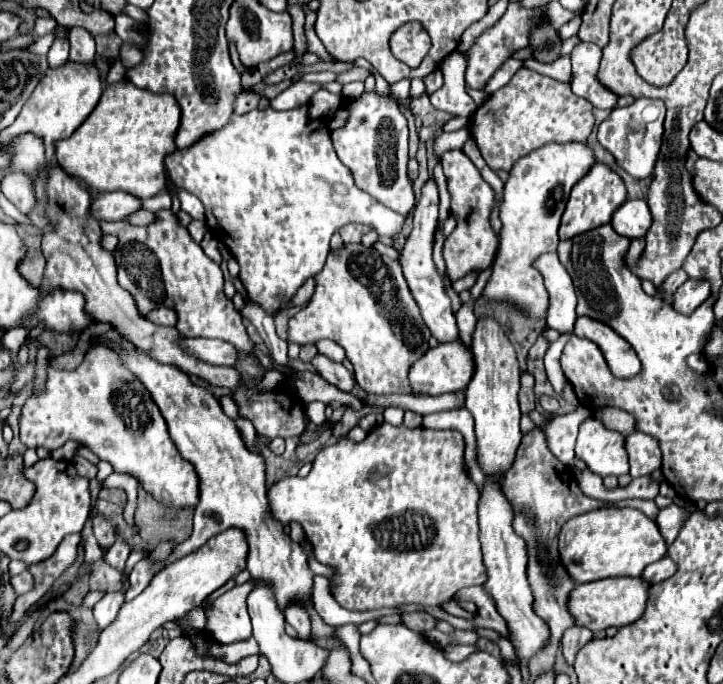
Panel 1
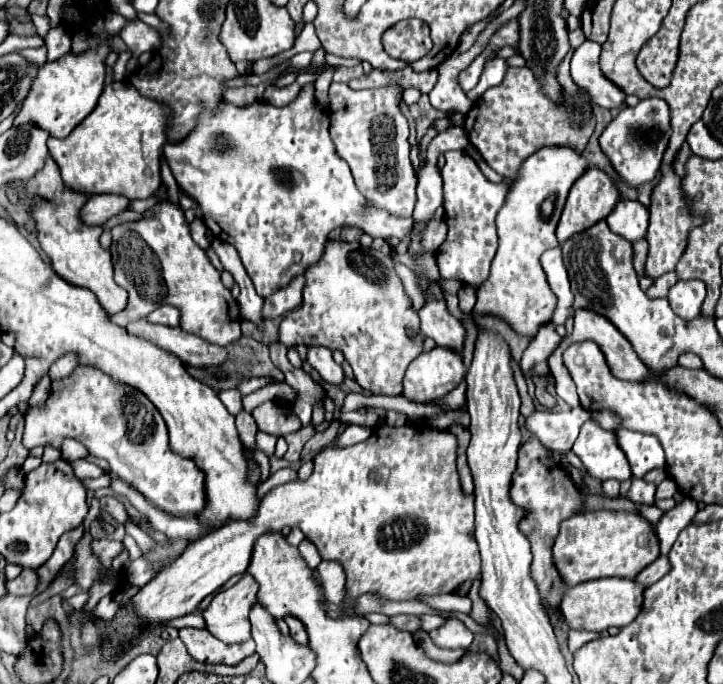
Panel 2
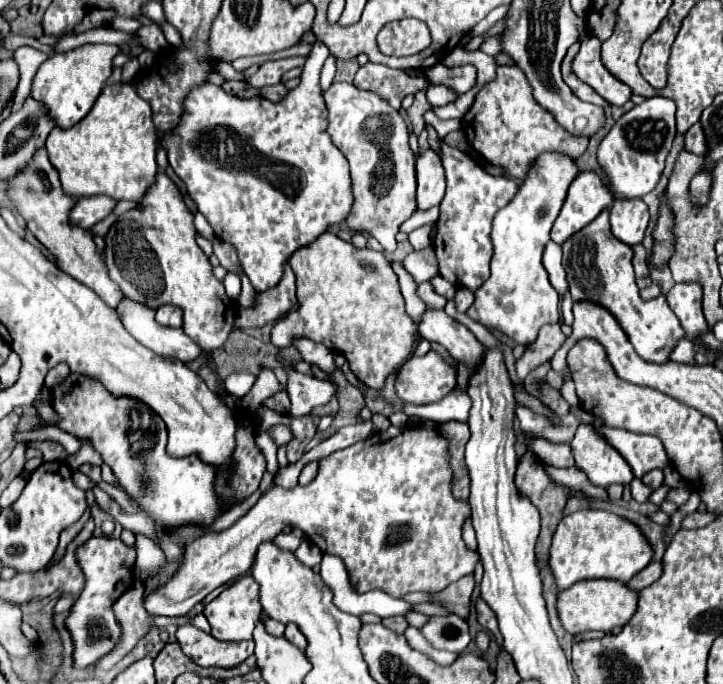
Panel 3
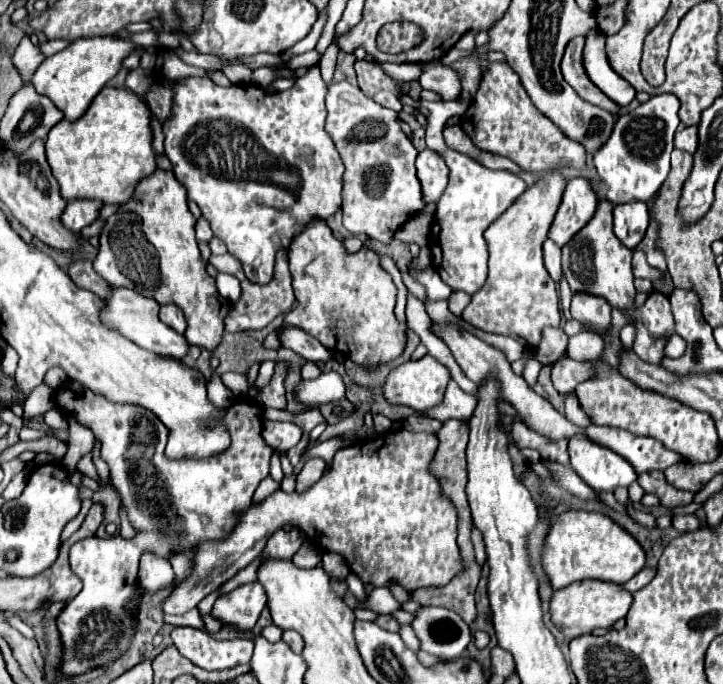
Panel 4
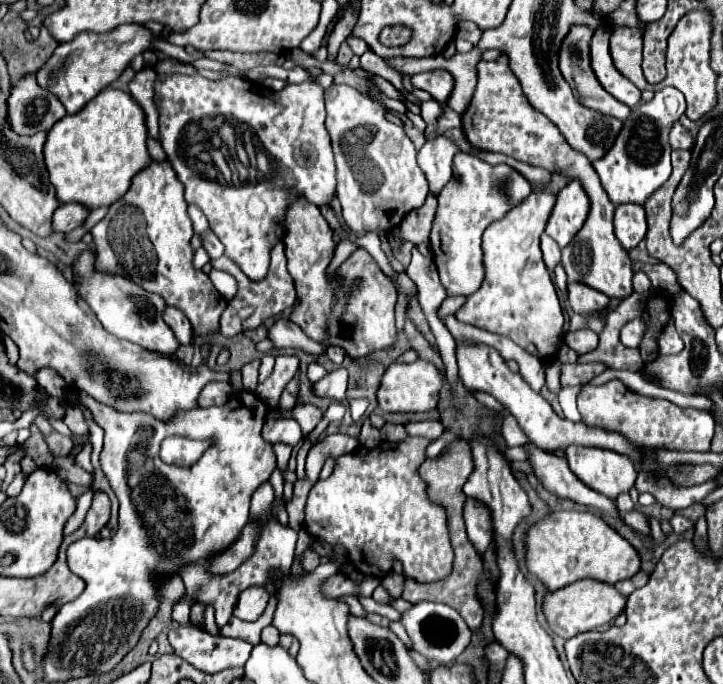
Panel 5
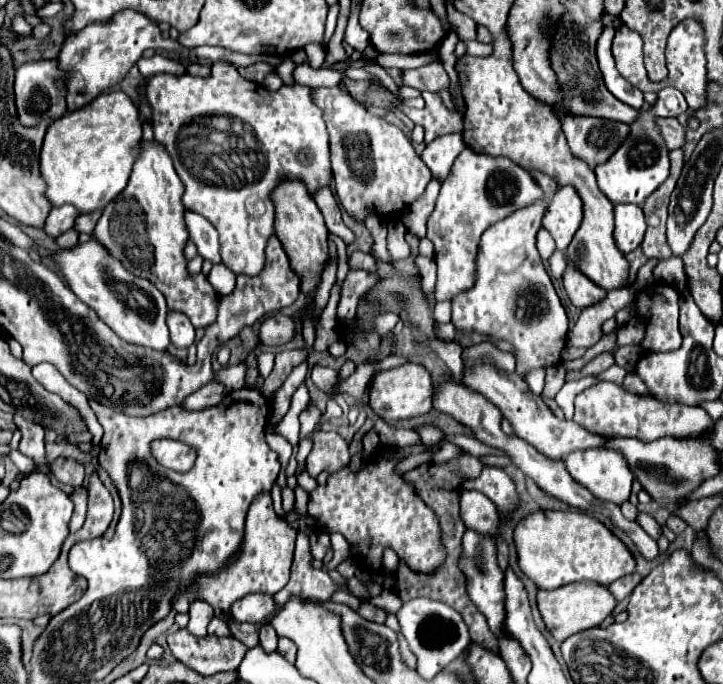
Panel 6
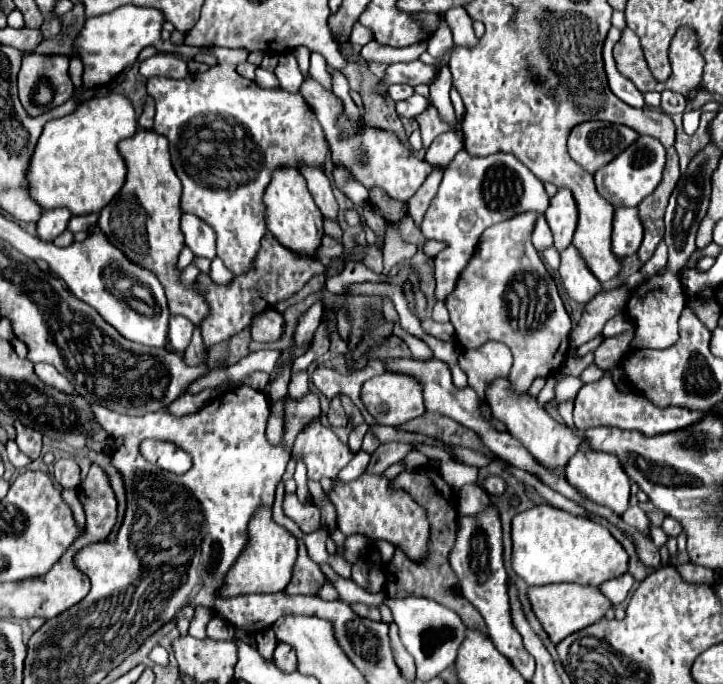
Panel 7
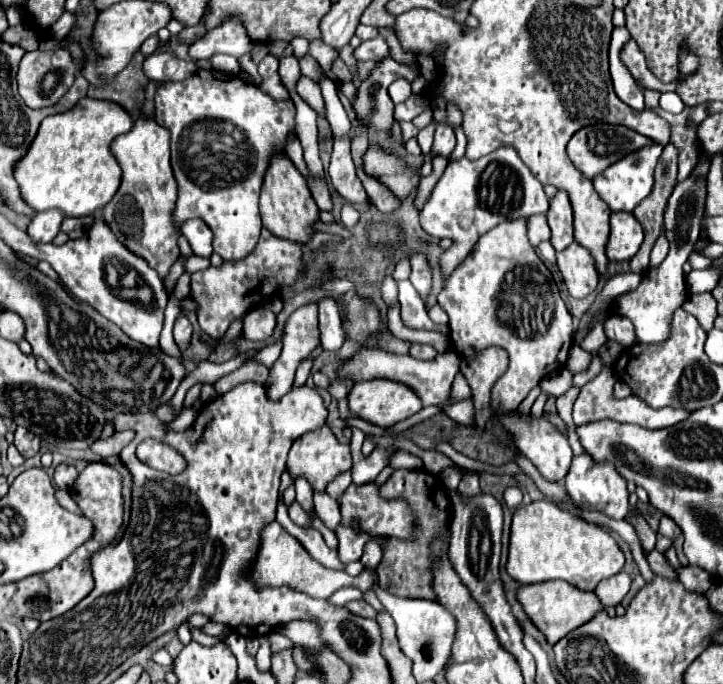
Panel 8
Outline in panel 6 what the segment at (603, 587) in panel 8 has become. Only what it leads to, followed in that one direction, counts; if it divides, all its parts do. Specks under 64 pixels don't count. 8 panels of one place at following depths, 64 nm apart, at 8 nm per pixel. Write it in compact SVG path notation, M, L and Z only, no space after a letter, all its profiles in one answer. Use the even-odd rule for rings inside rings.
M634 572L634 574L630 574L630 576L622 576L622 578L618 578L616 582L612 582L610 586L608 586L608 590L616 596L616 600L624 600L626 596L630 596L630 592L638 586L642 582L642 576L638 574L638 572Z

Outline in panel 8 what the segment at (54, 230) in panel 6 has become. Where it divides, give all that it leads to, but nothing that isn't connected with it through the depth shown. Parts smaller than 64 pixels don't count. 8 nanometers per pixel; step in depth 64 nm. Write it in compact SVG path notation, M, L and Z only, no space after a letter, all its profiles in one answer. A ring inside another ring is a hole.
M48 210L48 212L38 212L30 226L28 226L28 236L34 242L52 242L54 236L60 232L60 224L64 220L64 212L60 210Z

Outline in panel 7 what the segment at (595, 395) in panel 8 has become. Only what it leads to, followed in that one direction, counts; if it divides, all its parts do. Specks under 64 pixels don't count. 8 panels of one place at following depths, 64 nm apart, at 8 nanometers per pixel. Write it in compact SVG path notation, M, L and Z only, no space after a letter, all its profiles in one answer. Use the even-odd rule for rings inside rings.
M604 376L598 382L586 384L574 400L574 424L580 432L596 426L608 426L608 428L620 428L620 430L638 430L638 432L644 432L644 436L656 436L656 434L688 428L696 424L700 416L704 416L702 410L690 410L680 406L660 408L660 406L654 406L650 400L644 400L644 396L640 394L622 394L614 386L612 378L608 376Z

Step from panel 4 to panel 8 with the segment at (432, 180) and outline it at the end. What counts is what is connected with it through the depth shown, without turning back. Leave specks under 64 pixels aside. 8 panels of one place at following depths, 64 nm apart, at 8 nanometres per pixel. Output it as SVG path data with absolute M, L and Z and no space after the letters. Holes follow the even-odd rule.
M438 124L430 154L432 154L432 156L444 156L444 158L450 158L454 146L456 146L454 130L452 130L450 126L446 126L446 124Z

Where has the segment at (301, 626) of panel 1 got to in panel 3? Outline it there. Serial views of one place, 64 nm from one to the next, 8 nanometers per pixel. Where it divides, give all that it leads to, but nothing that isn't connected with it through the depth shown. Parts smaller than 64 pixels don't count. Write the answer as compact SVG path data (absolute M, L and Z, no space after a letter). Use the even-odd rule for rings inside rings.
M290 624L286 626L286 634L284 634L292 644L296 644L300 650L306 650L306 640L304 640L304 634L300 632L300 628L296 628L296 624Z

